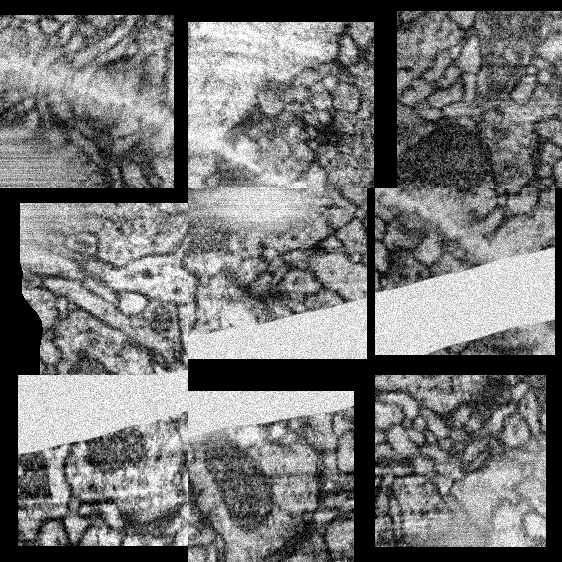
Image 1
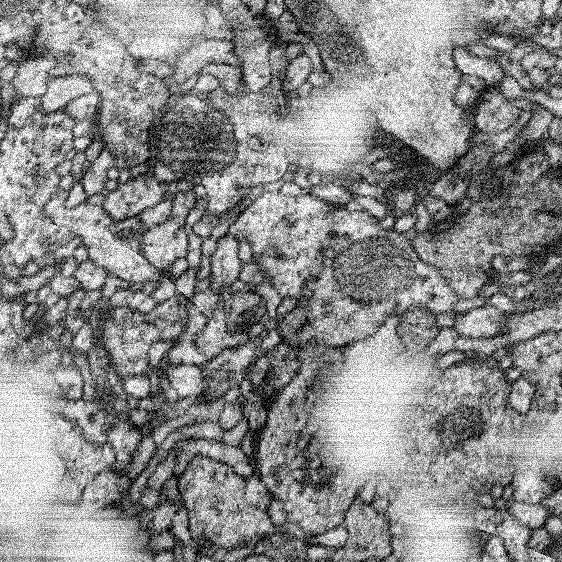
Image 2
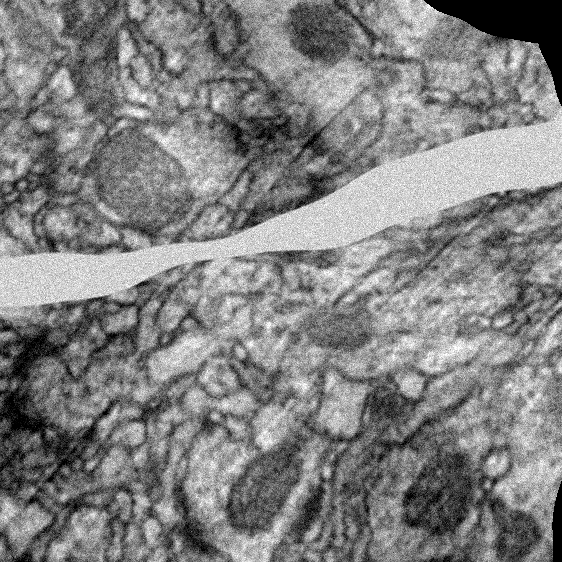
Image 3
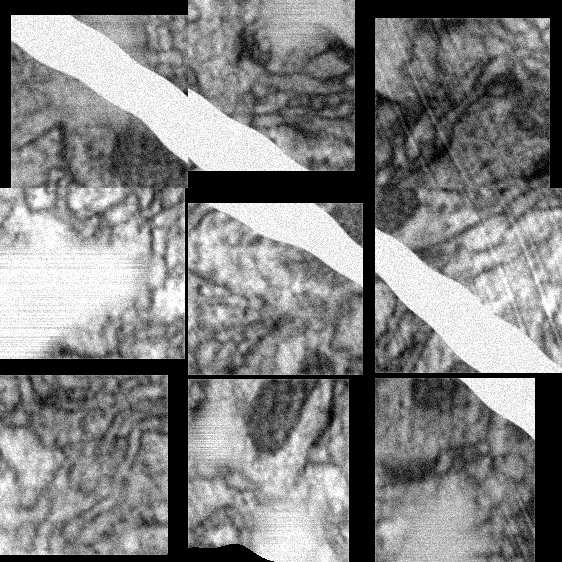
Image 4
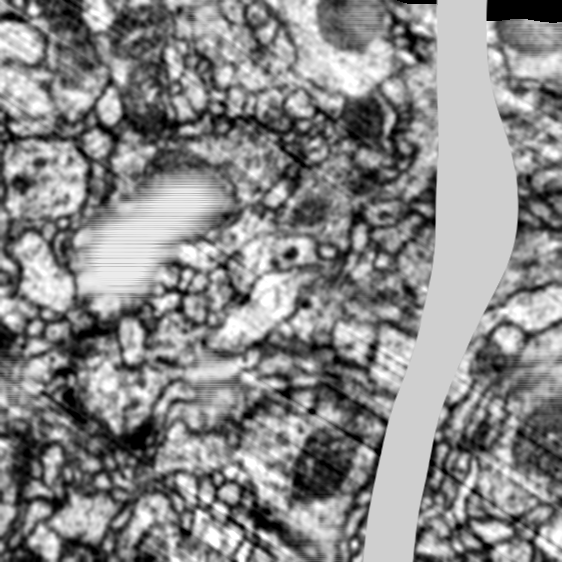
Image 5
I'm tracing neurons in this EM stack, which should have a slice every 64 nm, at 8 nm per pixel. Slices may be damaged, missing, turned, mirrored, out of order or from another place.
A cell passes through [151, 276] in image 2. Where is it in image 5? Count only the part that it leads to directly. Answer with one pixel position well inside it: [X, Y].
[44, 283]

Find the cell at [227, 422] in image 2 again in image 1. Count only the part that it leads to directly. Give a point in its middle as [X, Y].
[346, 457]

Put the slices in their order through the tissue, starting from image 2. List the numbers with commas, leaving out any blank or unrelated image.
2, 4, 1, 3, 5

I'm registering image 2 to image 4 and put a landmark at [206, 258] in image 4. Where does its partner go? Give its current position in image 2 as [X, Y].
[253, 241]

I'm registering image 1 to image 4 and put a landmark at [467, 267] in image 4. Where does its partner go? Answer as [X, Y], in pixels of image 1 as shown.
[134, 325]

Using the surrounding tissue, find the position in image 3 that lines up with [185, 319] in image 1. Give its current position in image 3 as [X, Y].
[359, 397]

